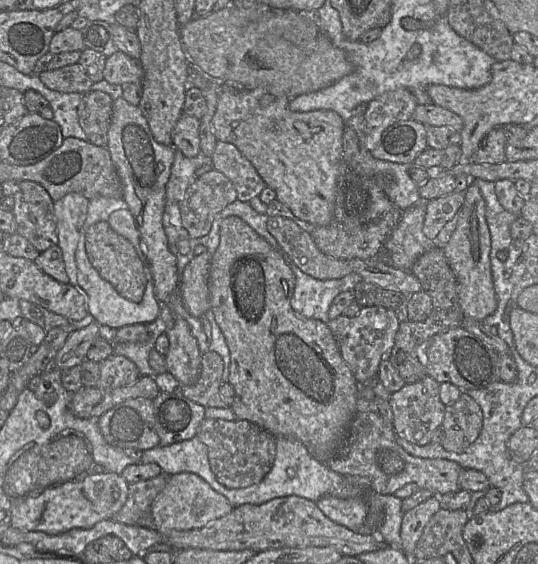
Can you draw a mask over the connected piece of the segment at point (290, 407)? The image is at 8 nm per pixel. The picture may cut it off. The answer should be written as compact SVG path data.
M237 216L225 218L220 226L220 242L211 258L208 288L210 309L216 323L223 333L230 352L229 383L235 390L235 399L231 410L238 419L247 420L267 430L274 436L283 436L301 442L308 452L319 462L327 463L341 453L341 446L348 436L349 426L357 411L358 382L350 367L342 358L339 345L327 323L306 318L295 312L291 307L296 277L281 253L255 232L244 220Z

